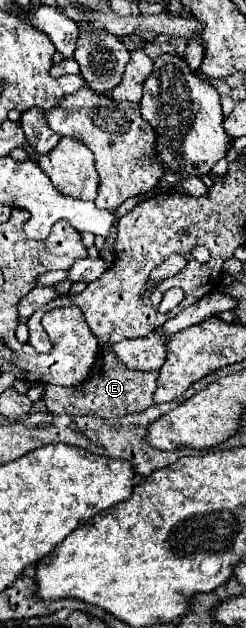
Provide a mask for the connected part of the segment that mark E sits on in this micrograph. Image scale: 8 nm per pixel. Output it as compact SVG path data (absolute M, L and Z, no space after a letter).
M106 343L100 347L98 359L90 369L90 375L80 383L80 387L58 387L58 385L44 385L42 401L52 415L94 415L100 419L124 417L130 413L142 413L144 409L154 405L154 391L156 391L158 371L134 371L128 369L112 351L112 345Z

